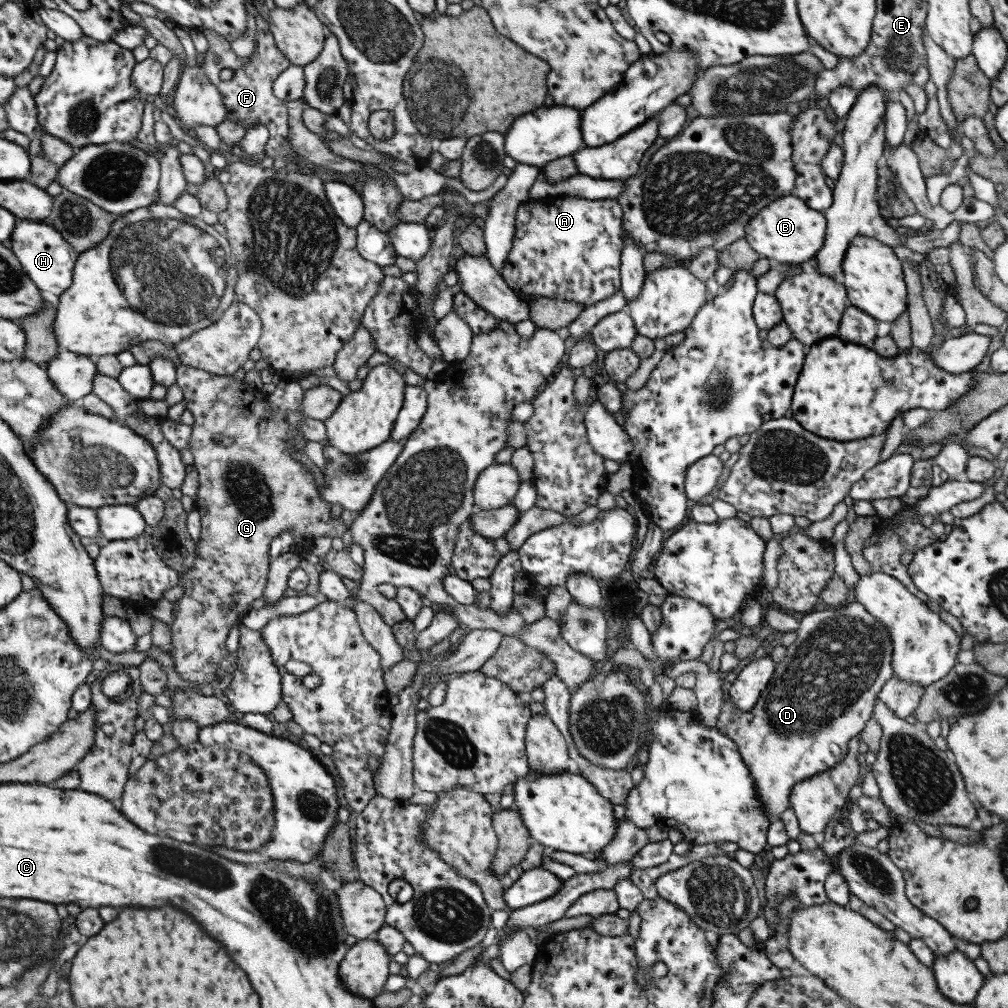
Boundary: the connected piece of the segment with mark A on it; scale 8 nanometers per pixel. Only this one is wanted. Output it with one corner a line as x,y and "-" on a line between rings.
563,196
553,200
524,201
515,212
513,238
507,258
503,260
502,280
527,304
543,296
591,305
620,287
619,260
623,236
622,211
615,199
586,200

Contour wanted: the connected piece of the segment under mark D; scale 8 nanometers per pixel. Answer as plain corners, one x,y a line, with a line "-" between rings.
850,599
849,602
839,607
833,606
829,610
807,613
798,624
799,629
795,632
797,638
795,638
795,641
790,646
787,646
785,657
777,664
773,677
770,679
767,687
759,693
759,697
757,697
753,708
747,712
740,711
735,704
733,704
733,701
724,697
715,725
717,732
723,734
723,736
727,736
727,738
731,740
730,742
733,742
733,745
736,746
739,757
741,761
743,761
743,764
747,766
749,776
751,776
751,780
753,780
753,786
755,786
755,792
757,792
757,800
761,802
763,812
767,814
767,817
769,817
771,821
776,819
783,810
787,810
787,806
790,806
788,793
796,782
827,770
845,758
848,752
848,743
851,741
851,738
855,738
857,734
860,734
860,730
865,726
865,721
871,717
873,705
875,705
875,699
877,699
877,693
881,691
882,685
892,678
892,647
888,640
888,634
883,629
883,626
881,626
873,616
869,615
864,610
864,607
857,601

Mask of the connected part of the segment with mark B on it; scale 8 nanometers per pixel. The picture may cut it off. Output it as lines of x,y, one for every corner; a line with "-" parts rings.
790,194
771,202
765,210
759,210
759,212
749,220
749,224
745,226
744,239
749,243
751,249
759,254
758,258
769,259
772,263
797,265
809,260
809,258
814,258
817,254
817,251
821,248
824,241
825,224
823,212
812,210
812,208
805,205
805,202
802,202
799,198

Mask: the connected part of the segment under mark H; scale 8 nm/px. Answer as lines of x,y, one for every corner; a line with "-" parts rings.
23,219
15,222
15,228
6,245
17,257
23,273
40,290
44,300
49,300
53,307
57,306
59,294
71,285
77,251
64,238
61,238
59,232
53,230
52,226
40,221

